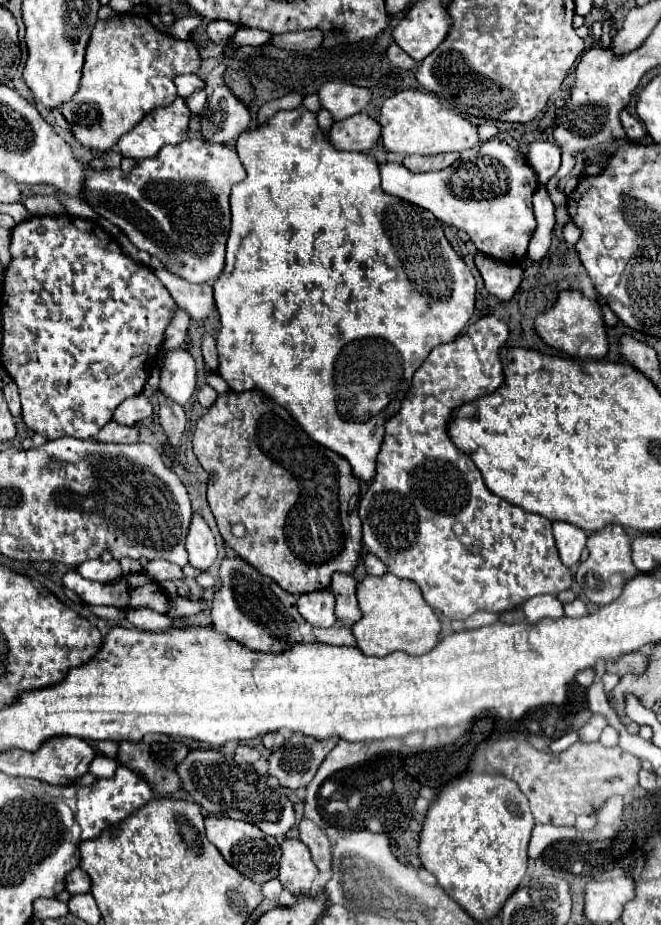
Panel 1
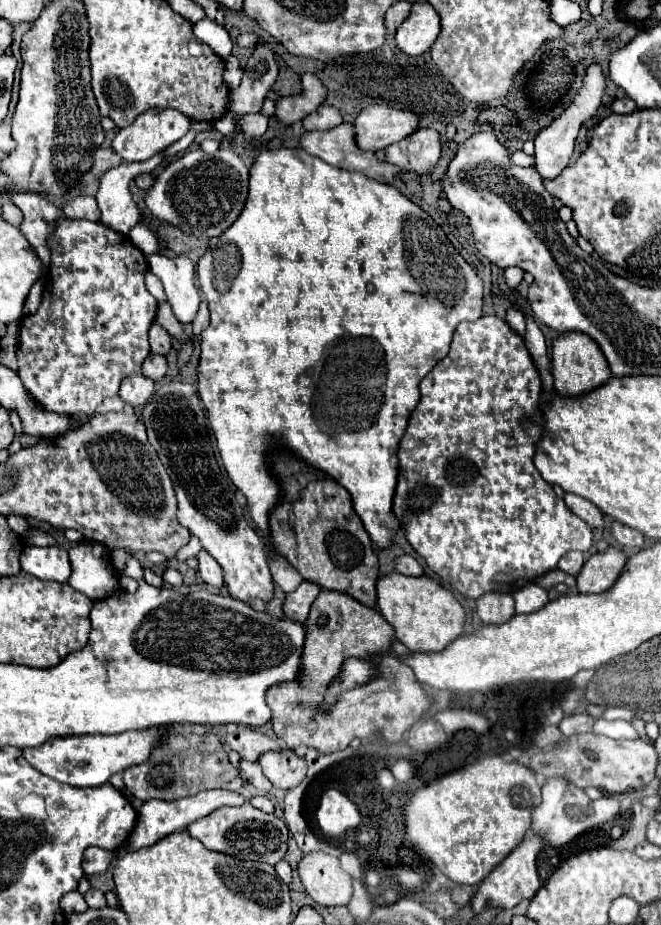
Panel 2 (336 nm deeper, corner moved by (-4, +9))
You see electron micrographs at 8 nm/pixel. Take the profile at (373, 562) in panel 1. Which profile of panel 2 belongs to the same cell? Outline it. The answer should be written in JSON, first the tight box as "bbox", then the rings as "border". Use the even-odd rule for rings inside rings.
{"bbox":[396,555,424,577],"border":[[[402,555],[400,558],[396,558],[396,570],[402,574],[408,574],[408,576],[418,577],[424,574],[424,568],[418,564],[418,560],[414,560],[410,555]]]}

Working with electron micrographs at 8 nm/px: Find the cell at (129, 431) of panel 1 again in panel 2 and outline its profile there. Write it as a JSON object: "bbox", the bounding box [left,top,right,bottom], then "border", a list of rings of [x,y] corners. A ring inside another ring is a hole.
{"bbox":[120,372,154,408],"border":[[[140,372],[126,376],[122,380],[122,386],[120,386],[120,398],[134,408],[144,406],[152,392],[154,392],[154,380],[140,374]]]}

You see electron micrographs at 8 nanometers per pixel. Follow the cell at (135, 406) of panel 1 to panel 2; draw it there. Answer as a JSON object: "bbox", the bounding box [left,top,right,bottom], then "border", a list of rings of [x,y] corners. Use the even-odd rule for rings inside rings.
{"bbox":[142,354,168,382],"border":[[[150,354],[142,364],[142,374],[146,374],[148,378],[154,378],[156,382],[162,380],[166,370],[168,370],[168,360],[166,356],[160,356],[160,354]]]}

